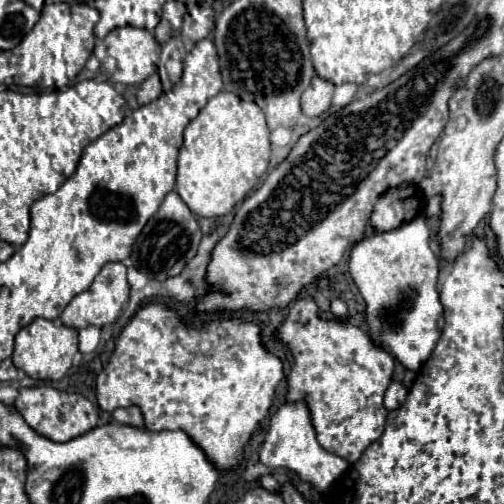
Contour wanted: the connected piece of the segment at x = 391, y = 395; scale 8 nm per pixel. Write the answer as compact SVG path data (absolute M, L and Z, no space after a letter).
M391 381L391 385L385 391L385 407L387 409L397 409L407 397L407 389L399 381Z

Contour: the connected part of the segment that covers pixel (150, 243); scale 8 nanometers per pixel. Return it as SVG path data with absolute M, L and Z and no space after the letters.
M171 191L161 203L159 211L147 221L141 235L137 237L131 259L135 269L139 269L143 275L165 281L169 277L179 275L183 267L195 257L199 241L201 241L201 229L197 225L197 219L187 209L187 205L183 205L183 199Z

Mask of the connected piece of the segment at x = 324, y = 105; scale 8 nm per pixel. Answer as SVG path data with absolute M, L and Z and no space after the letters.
M313 77L311 85L305 89L301 97L301 109L309 117L321 117L331 107L333 97L333 85L329 81L323 81L321 77Z

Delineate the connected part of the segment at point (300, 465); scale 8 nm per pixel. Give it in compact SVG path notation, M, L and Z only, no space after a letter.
M297 401L297 403L283 403L277 413L271 417L269 433L265 437L263 449L261 449L261 463L267 467L287 467L295 471L303 481L311 483L317 491L329 493L333 489L333 483L345 473L349 463L329 451L325 451L317 439L315 431L311 427L311 419L307 413L307 407Z

